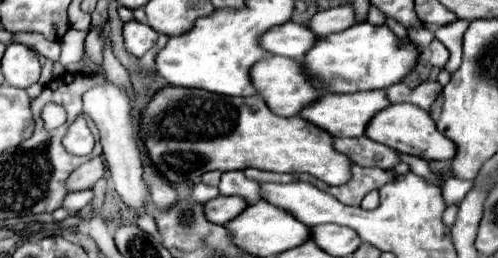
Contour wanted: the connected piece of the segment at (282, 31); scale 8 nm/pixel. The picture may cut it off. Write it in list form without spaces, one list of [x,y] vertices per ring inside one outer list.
[[[286,22],[282,26],[274,26],[266,30],[258,38],[258,44],[268,54],[300,60],[310,50],[310,44],[314,44],[314,40],[316,36],[306,26],[296,22]]]

